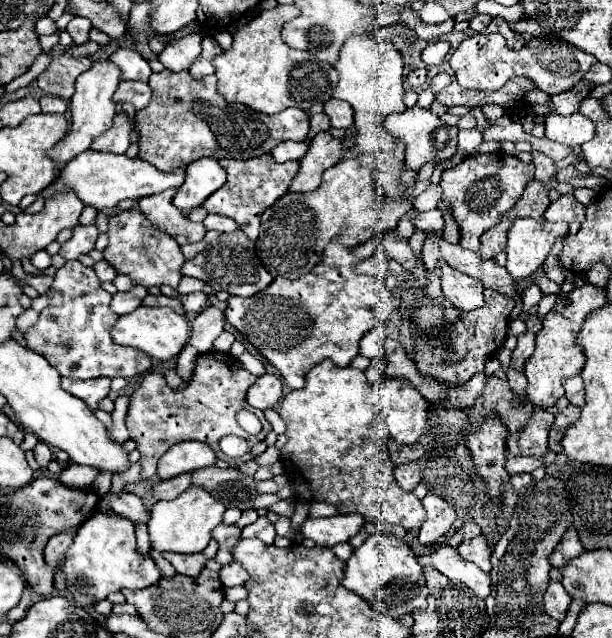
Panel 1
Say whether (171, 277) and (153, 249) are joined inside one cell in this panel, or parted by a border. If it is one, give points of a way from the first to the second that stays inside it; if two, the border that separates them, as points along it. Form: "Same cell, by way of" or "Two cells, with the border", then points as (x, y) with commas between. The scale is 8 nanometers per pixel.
Same cell, by way of (166, 275)

